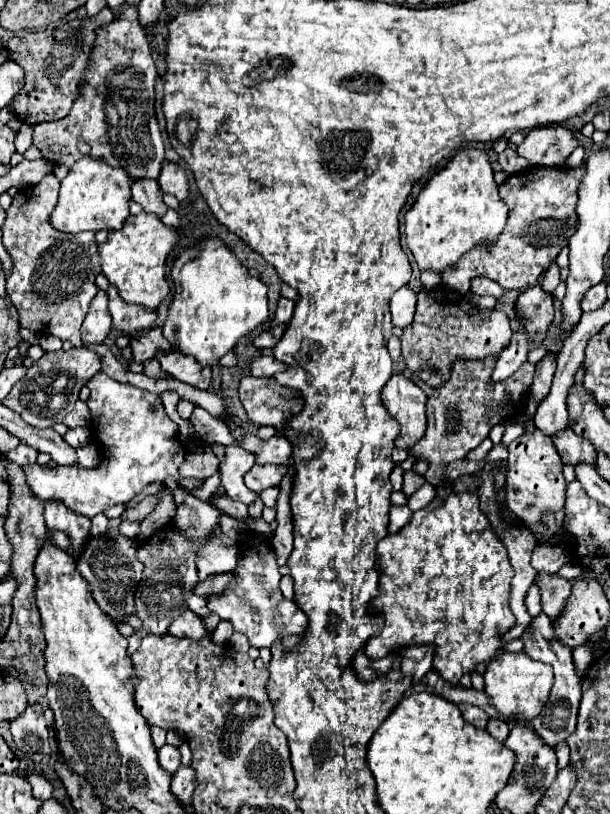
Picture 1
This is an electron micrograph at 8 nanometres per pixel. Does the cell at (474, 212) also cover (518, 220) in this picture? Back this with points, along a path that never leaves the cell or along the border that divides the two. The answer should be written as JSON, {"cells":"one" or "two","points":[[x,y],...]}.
{"cells":"two","points":[[470,252],[480,246],[483,249],[490,248],[505,230],[509,208],[505,201],[501,199],[499,186]]}

